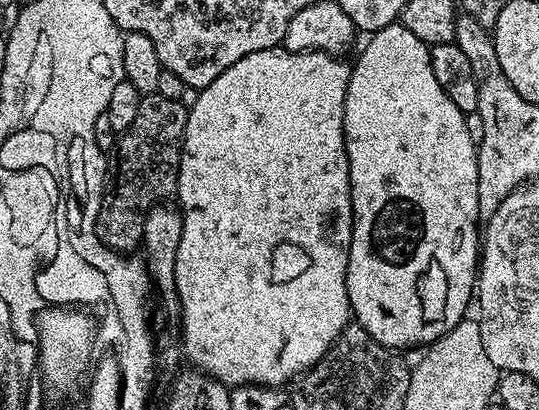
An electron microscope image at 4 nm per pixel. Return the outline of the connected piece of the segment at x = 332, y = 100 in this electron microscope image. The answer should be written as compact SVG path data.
M284 47L255 51L239 63L227 67L205 89L200 90L193 105L188 106L189 118L185 124L185 139L181 142L181 170L178 175L178 199L181 207L182 238L179 239L178 254L175 258L175 287L178 291L178 303L180 305L179 324L181 323L181 343L183 357L189 360L188 364L202 373L211 375L216 381L222 381L230 387L234 385L271 385L284 386L284 381L292 382L300 378L302 374L312 369L314 363L332 347L335 339L350 324L351 310L349 296L347 295L347 263L349 262L349 248L351 247L351 235L353 234L353 200L351 199L351 183L349 182L349 156L345 150L345 128L343 127L343 115L345 114L345 96L349 86L350 66L341 62L340 56L332 53L293 53Z

